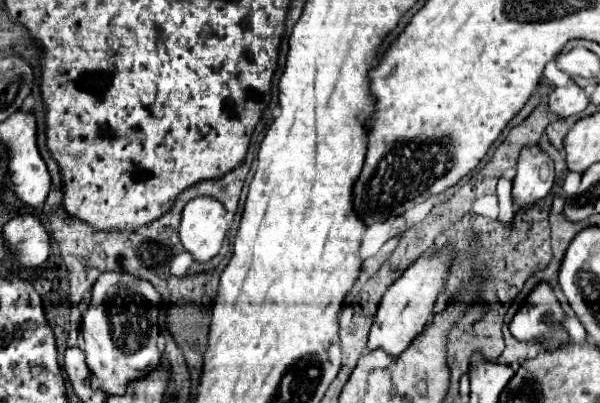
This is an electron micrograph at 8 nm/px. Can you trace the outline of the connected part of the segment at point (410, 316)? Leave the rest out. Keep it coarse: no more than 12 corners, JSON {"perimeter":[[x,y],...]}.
{"perimeter":[[450,247],[382,295],[366,351],[400,357],[430,321]]}

